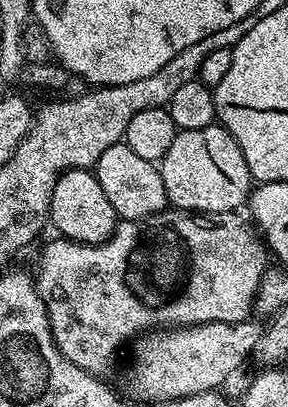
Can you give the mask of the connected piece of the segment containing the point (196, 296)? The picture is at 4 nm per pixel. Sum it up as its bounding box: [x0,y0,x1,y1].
[33,210,265,378]

